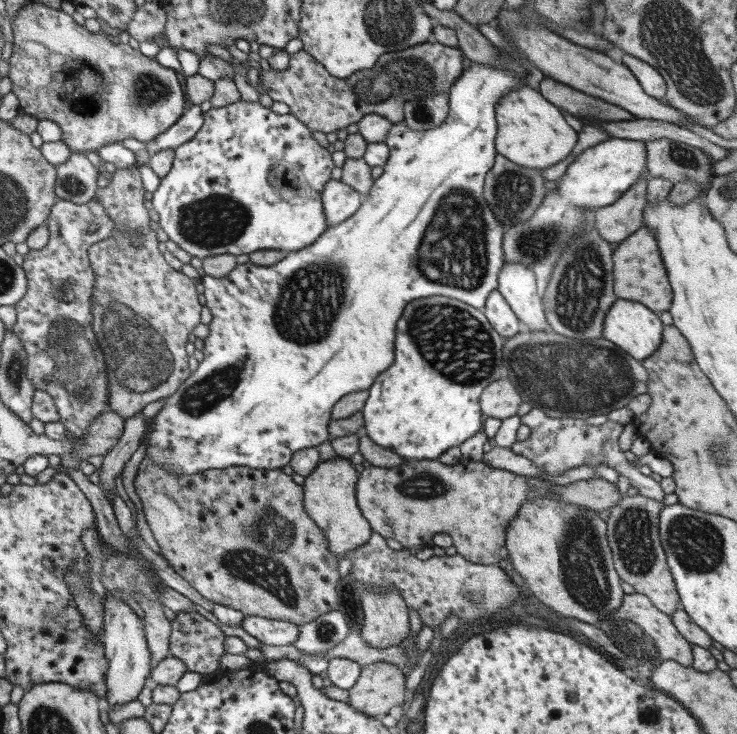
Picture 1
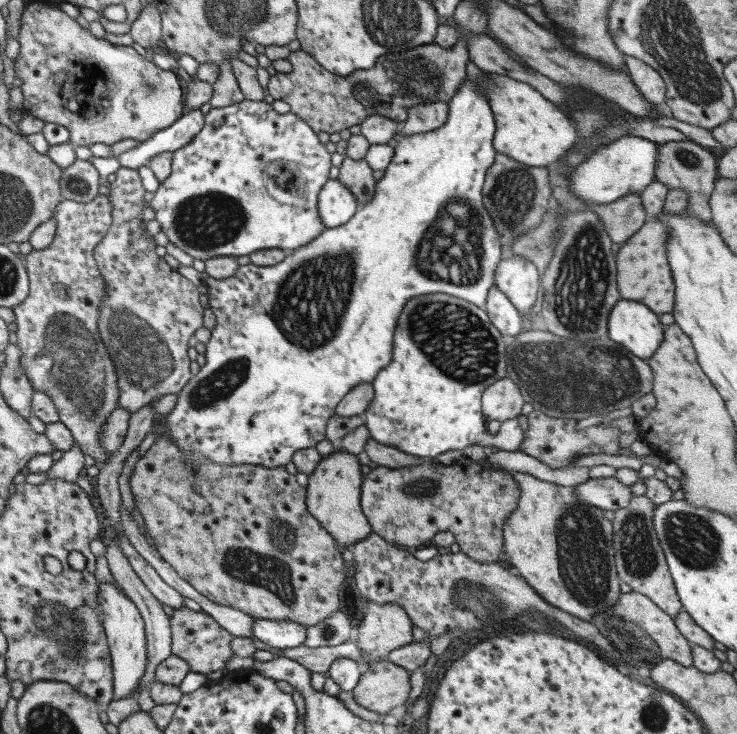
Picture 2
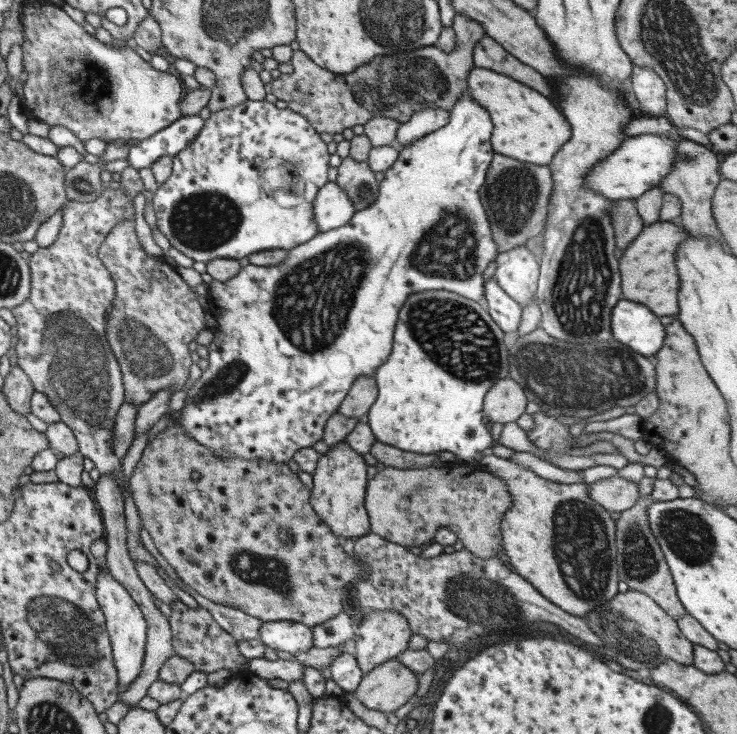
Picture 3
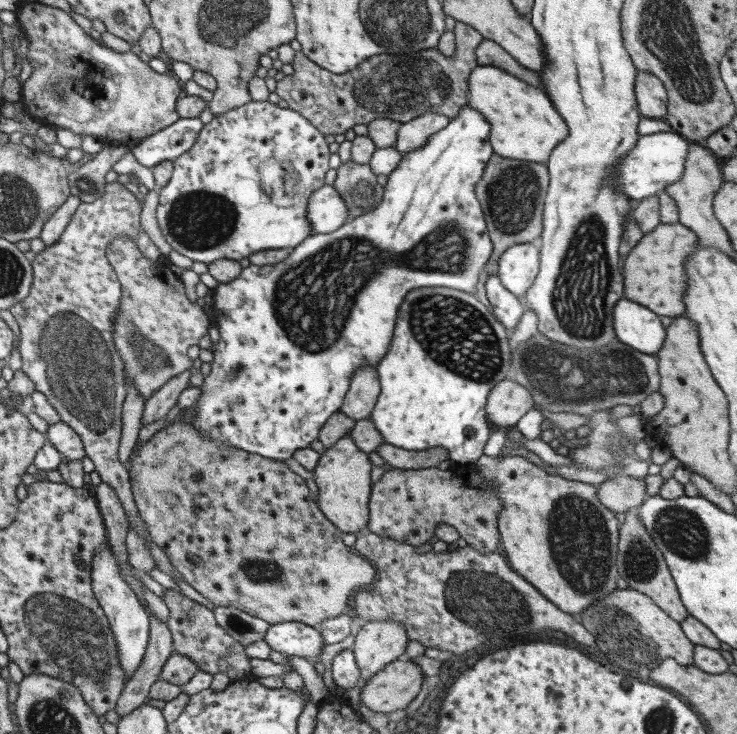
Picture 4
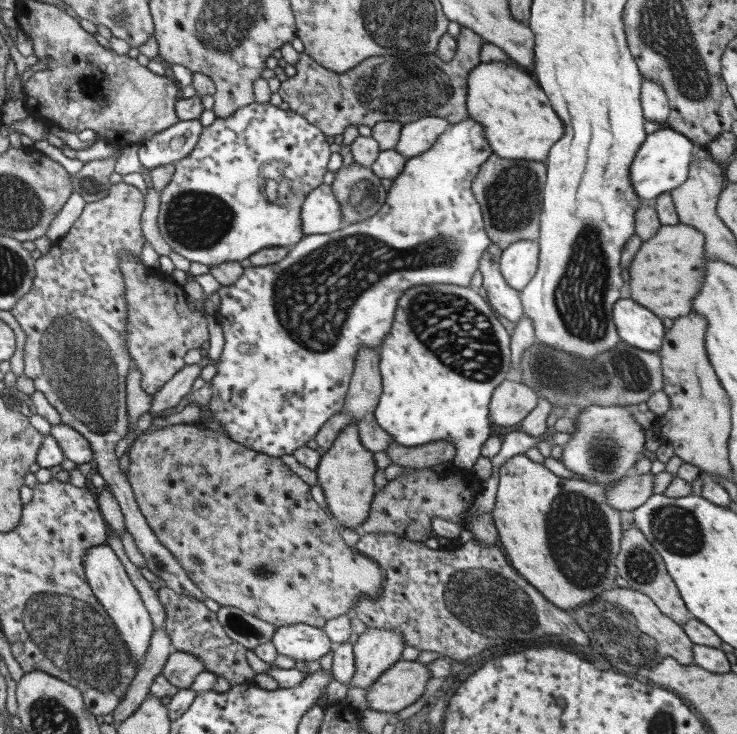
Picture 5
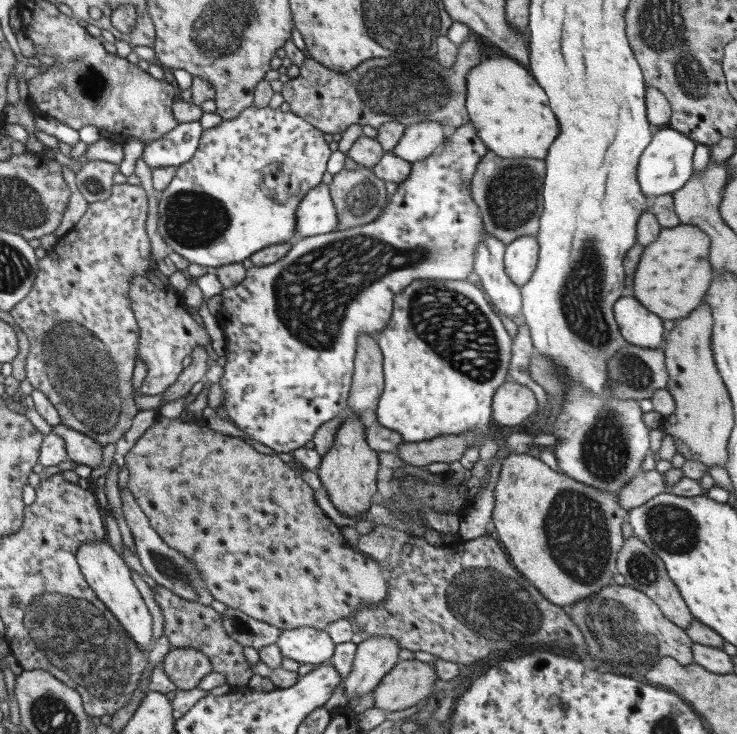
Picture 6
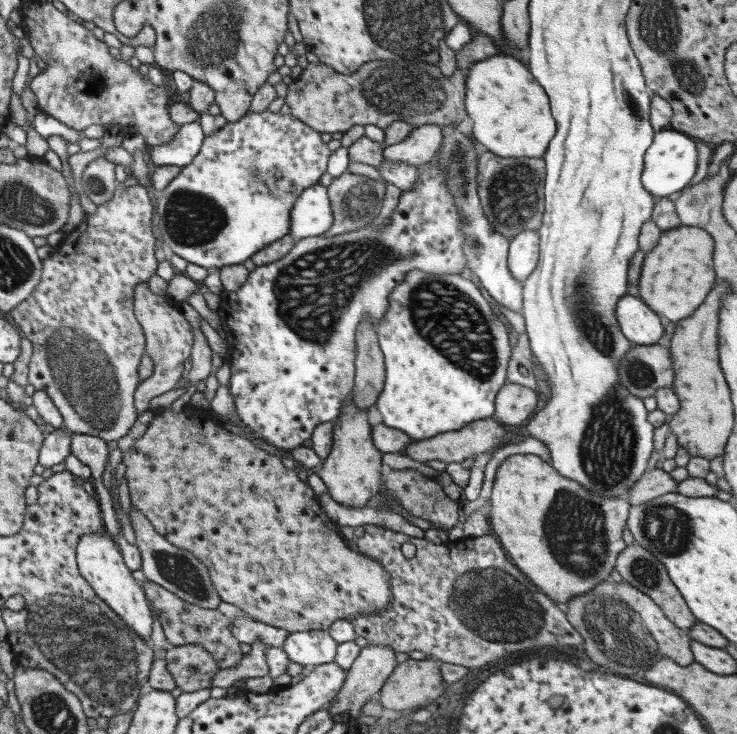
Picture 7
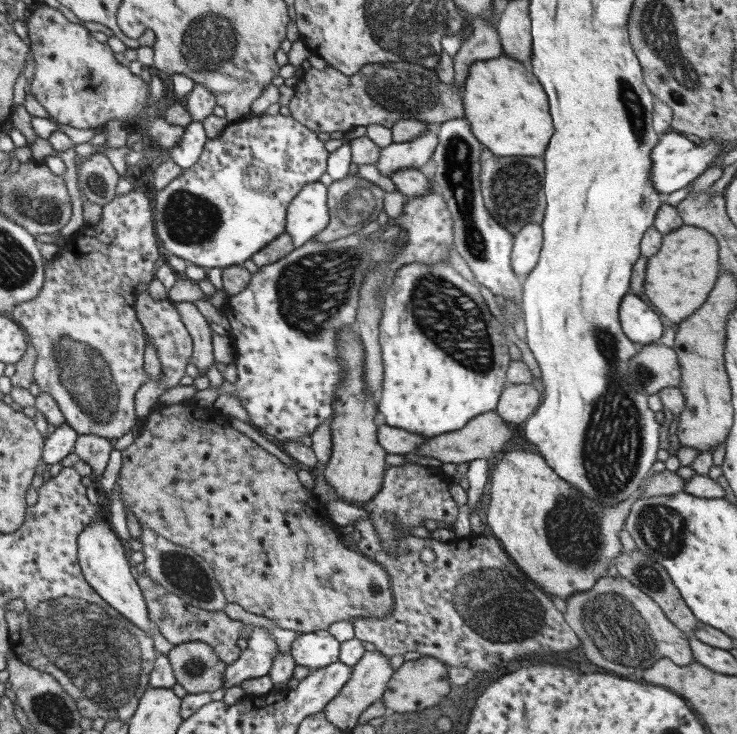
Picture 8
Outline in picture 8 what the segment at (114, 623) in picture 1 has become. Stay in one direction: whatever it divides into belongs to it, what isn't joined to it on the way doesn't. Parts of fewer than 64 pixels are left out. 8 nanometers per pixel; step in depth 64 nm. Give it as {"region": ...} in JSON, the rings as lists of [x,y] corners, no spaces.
{"region":[[[101,512],[100,518],[86,528],[77,540],[77,558],[86,582],[112,607],[126,618],[134,627],[150,633],[153,624],[148,616],[148,607],[131,572],[124,552],[124,542],[110,529],[109,522]]]}

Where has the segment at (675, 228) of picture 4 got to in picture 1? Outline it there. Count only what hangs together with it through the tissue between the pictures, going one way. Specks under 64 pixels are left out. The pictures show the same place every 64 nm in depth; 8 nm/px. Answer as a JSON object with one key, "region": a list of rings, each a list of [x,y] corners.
{"region":[[[643,225],[627,236],[624,242],[614,250],[614,294],[624,300],[638,300],[657,314],[670,308],[672,288],[668,284],[666,268],[658,252],[658,240],[648,230],[648,226]]]}

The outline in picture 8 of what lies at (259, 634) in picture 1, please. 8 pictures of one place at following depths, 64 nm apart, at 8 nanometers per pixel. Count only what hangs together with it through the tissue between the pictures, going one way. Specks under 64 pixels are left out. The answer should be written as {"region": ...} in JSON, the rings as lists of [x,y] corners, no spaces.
{"region":[[[318,630],[316,632],[298,634],[298,637],[292,641],[290,647],[290,654],[296,660],[296,664],[300,666],[307,666],[310,670],[322,668],[329,664],[338,662],[340,660],[340,645],[334,636],[330,635],[327,630]]]}

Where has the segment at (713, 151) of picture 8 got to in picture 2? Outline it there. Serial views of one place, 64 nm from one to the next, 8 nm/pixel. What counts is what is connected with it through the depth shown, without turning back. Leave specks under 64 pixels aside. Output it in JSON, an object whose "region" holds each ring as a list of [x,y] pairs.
{"region":[[[642,136],[619,137],[612,144],[601,146],[570,173],[568,188],[584,203],[603,205],[622,199],[624,195],[642,192],[656,180],[657,144]]]}

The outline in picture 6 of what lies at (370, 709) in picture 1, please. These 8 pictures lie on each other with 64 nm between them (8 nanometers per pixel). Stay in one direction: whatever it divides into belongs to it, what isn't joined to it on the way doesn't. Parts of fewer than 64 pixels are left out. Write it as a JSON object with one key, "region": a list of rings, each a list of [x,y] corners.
{"region":[[[399,660],[374,689],[374,706],[390,712],[410,708],[434,693],[436,679],[434,662]]]}

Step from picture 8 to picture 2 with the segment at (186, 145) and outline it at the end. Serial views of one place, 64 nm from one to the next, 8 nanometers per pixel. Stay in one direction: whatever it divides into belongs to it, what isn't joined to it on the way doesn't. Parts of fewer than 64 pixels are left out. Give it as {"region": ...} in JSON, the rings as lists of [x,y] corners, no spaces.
{"region":[[[199,108],[189,110],[183,114],[172,126],[159,130],[137,148],[128,150],[117,156],[120,166],[124,168],[140,169],[142,165],[161,154],[183,148],[200,132],[204,126],[204,114]]]}

